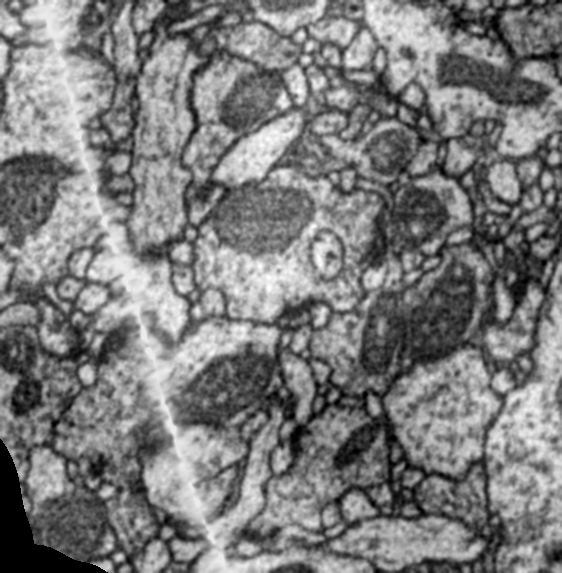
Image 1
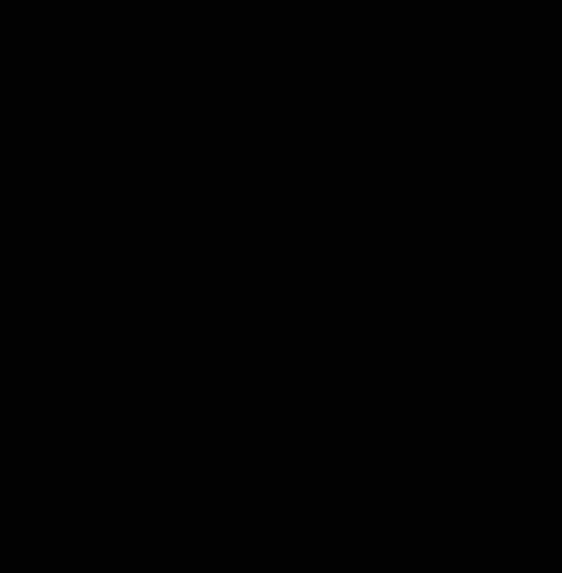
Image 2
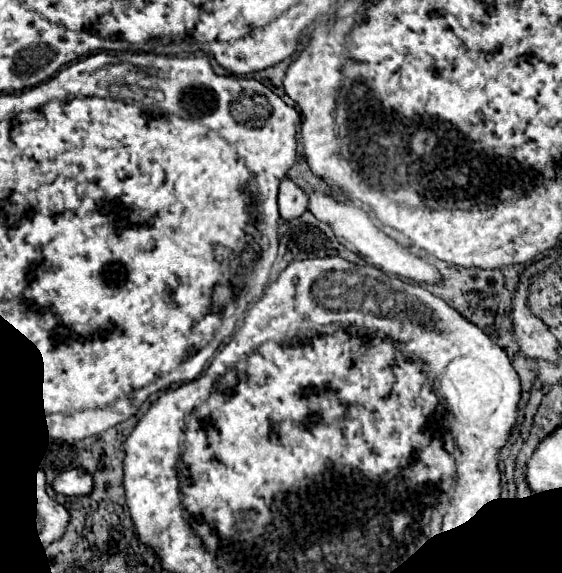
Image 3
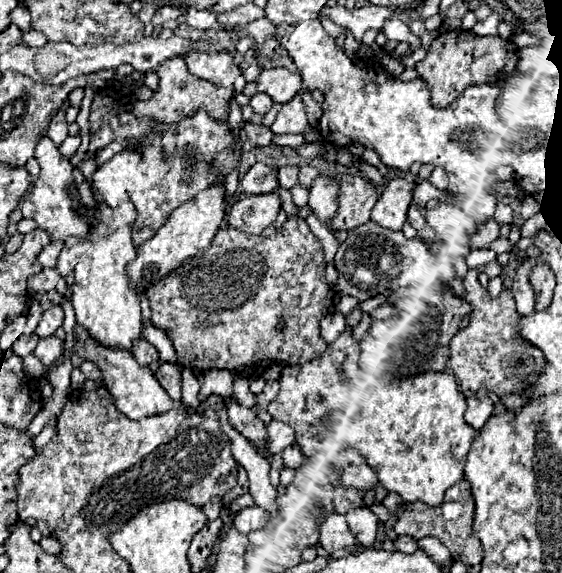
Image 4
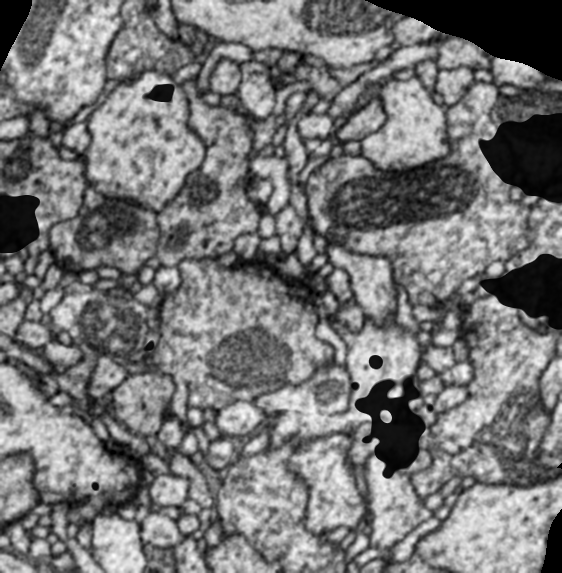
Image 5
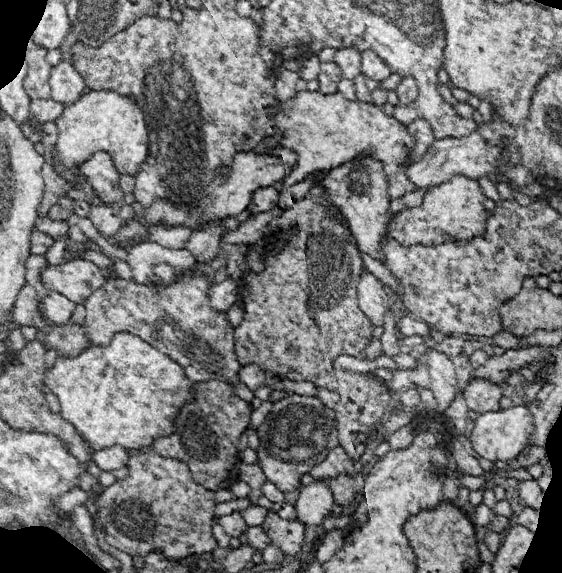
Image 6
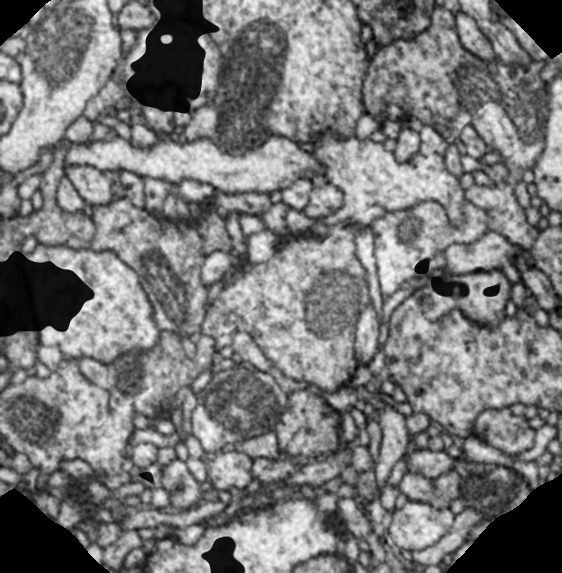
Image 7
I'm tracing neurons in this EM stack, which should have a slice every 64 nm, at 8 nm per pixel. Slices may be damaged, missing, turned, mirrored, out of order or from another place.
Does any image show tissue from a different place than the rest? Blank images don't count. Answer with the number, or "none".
3

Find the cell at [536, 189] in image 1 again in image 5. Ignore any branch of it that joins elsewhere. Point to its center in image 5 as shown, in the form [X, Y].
[1, 295]

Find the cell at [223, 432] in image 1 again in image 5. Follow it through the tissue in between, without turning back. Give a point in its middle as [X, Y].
[413, 134]

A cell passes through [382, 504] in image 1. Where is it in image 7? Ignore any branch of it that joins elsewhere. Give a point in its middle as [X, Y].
[67, 200]

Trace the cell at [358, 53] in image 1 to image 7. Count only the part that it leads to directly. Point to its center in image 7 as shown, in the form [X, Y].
[393, 444]

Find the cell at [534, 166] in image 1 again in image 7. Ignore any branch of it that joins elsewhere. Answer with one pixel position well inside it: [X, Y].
[185, 491]

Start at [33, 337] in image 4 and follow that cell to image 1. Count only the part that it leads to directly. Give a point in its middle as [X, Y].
[68, 289]

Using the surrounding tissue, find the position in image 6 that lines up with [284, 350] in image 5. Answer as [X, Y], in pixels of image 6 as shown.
[317, 229]

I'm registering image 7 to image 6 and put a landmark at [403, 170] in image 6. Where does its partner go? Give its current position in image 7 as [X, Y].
[450, 245]

